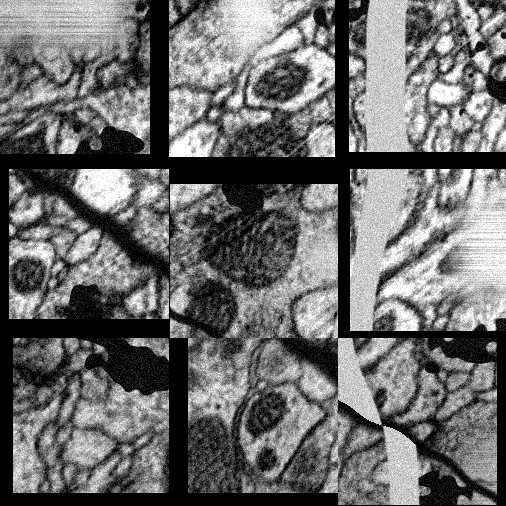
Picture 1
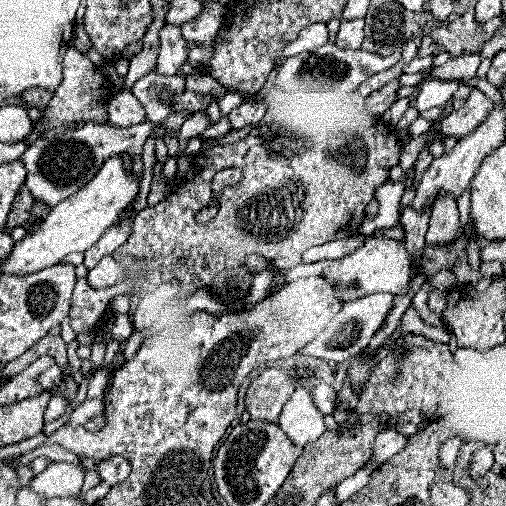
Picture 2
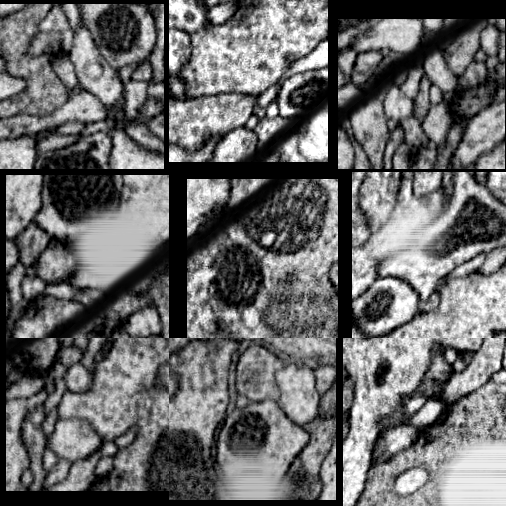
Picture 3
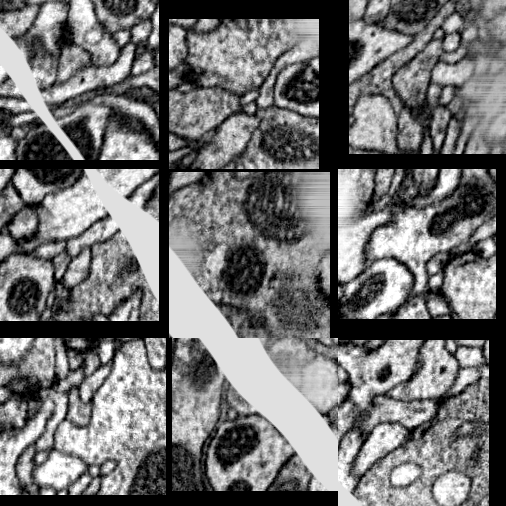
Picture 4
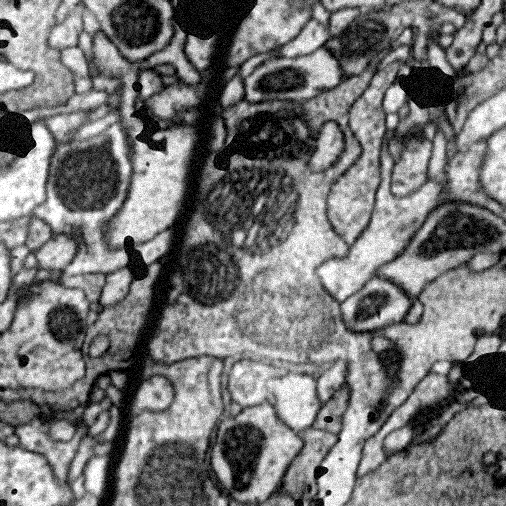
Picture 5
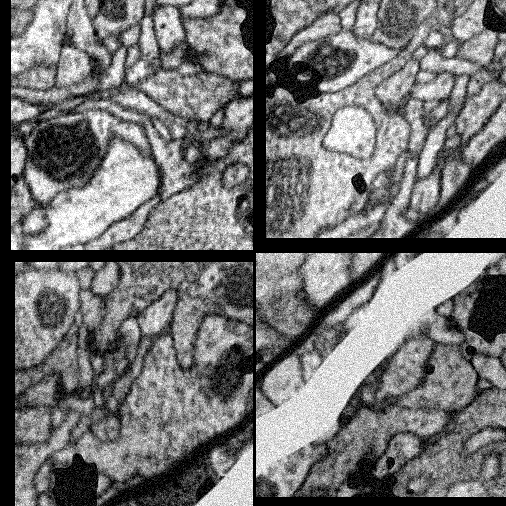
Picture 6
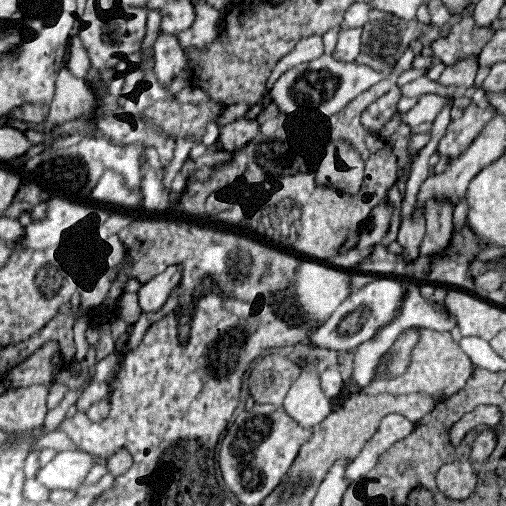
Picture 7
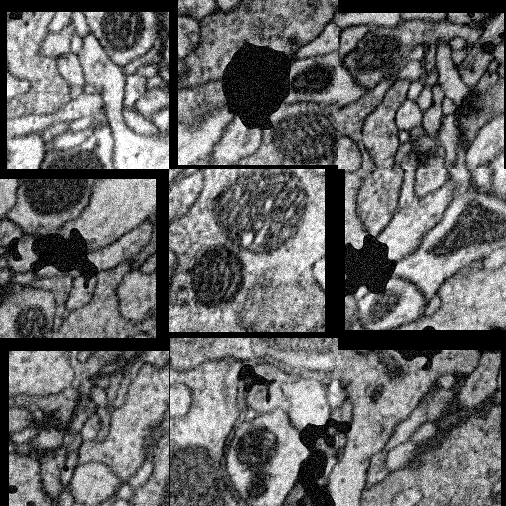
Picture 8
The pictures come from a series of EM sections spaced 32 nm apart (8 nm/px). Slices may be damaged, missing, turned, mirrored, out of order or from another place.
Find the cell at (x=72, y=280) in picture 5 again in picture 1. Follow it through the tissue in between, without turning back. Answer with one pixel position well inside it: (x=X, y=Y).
(x=65, y=240)

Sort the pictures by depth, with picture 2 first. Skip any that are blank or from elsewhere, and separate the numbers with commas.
2, 7, 6, 4, 1, 3, 8, 5

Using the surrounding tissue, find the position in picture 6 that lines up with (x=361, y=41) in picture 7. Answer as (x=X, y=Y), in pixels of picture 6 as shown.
(x=378, y=18)

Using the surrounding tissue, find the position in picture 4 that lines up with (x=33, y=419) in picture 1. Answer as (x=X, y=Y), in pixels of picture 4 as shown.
(x=16, y=438)

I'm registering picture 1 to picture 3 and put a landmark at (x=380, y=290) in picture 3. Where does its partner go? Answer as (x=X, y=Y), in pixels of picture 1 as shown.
(x=386, y=313)

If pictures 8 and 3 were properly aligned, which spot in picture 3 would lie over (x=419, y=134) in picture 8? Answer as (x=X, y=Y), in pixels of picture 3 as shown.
(x=409, y=125)

